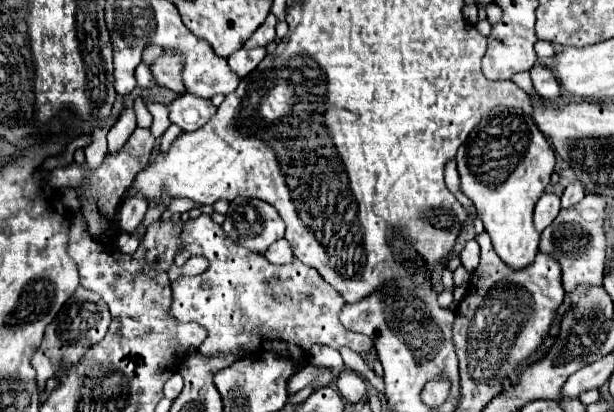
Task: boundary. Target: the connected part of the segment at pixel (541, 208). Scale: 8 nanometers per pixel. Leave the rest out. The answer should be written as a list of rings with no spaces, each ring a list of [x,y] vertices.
[[[543,194],[543,196],[539,198],[539,202],[535,204],[535,218],[533,218],[537,232],[543,232],[543,230],[555,220],[555,216],[557,216],[559,210],[561,210],[559,202],[561,202],[561,200],[559,200],[557,194]]]

